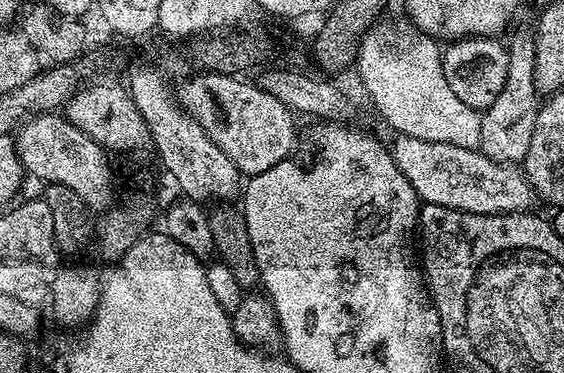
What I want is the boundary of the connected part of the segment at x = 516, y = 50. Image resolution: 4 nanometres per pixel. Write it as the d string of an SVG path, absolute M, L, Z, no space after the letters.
M530 32L515 33L506 46L508 71L505 87L501 87L490 107L482 110L478 148L493 160L519 163L529 151L541 104L541 94L535 87L535 39Z

